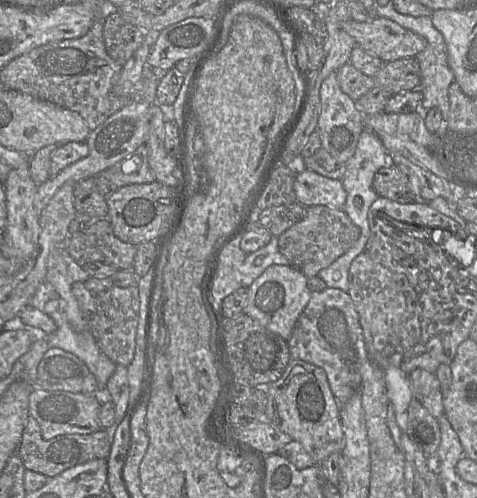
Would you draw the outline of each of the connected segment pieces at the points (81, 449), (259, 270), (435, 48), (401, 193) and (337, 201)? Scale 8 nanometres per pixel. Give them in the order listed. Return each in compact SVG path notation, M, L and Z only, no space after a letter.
M29 416L17 452L25 469L41 473L51 478L75 465L93 459L107 459L110 450L111 443L106 429L88 434L64 434L46 440L42 436L38 422Z
M272 236L270 242L263 248L246 255L240 267L242 287L249 288L271 265L291 265L279 251L277 236Z
M392 1L389 2L386 6L380 6L378 4L378 7L376 7L375 12L377 16L388 18L398 23L403 28L412 31L413 33L423 37L426 40L426 48L415 56L415 58L419 62L421 73L421 82L418 88L423 95L421 105L426 110L429 110L433 107L437 107L441 111L442 116L445 119L445 127L447 127L446 124L450 109L448 90L450 85L455 81L455 78L448 64L447 46L443 35L433 25L431 16L413 17L410 15L401 14L396 11Z
M384 166L374 175L373 189L378 196L402 204L423 201L414 193L408 176L397 166Z
M310 169L297 173L293 189L297 202L306 207L325 205L343 209L347 198L341 180L322 176Z

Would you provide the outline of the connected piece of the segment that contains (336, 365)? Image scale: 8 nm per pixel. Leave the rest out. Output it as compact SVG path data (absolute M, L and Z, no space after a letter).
M326 288L322 292L311 292L310 300L300 314L288 340L291 359L302 360L322 368L327 375L331 391L339 404L339 411L356 392L361 392L362 367L370 361L359 314L347 292L337 288Z

